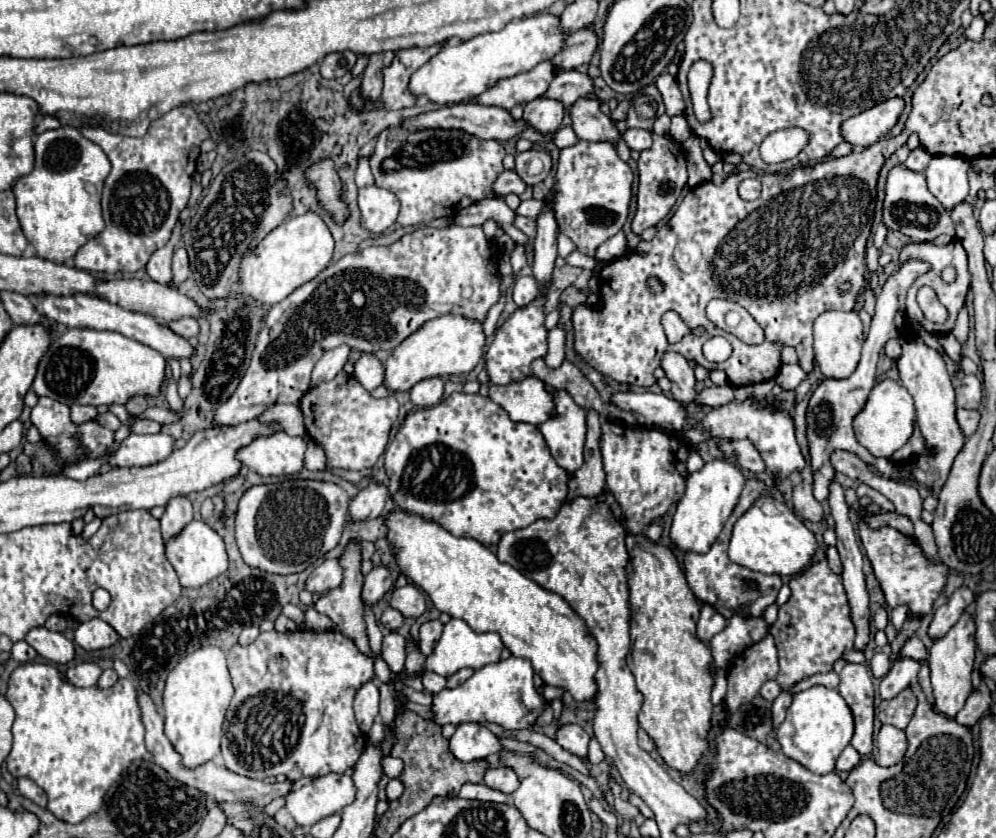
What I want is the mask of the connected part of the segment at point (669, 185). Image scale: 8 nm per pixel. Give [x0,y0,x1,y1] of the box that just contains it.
[631,134,687,234]

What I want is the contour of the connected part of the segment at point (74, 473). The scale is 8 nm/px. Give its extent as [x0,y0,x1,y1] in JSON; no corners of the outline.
[63,456,107,480]

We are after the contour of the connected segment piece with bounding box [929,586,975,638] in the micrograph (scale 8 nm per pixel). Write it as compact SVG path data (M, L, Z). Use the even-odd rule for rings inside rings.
M969 586L957 588L949 600L935 612L935 618L929 626L929 636L931 638L941 638L949 632L949 628L957 622L957 618L967 610L967 606L975 602L975 592Z

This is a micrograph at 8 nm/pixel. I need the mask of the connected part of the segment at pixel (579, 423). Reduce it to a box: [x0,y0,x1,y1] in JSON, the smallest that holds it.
[539,384,587,474]

